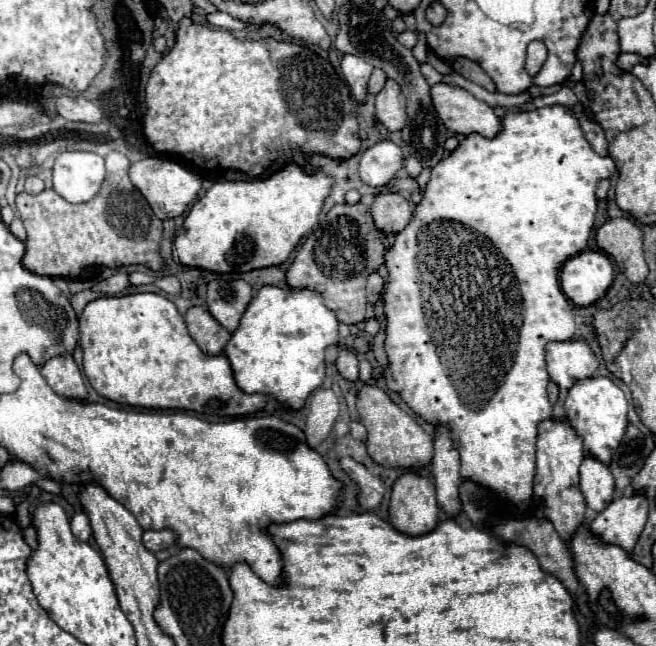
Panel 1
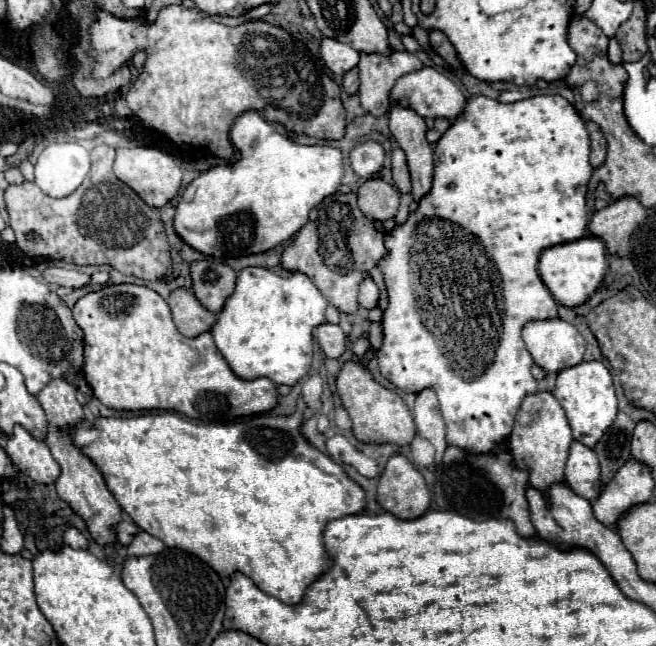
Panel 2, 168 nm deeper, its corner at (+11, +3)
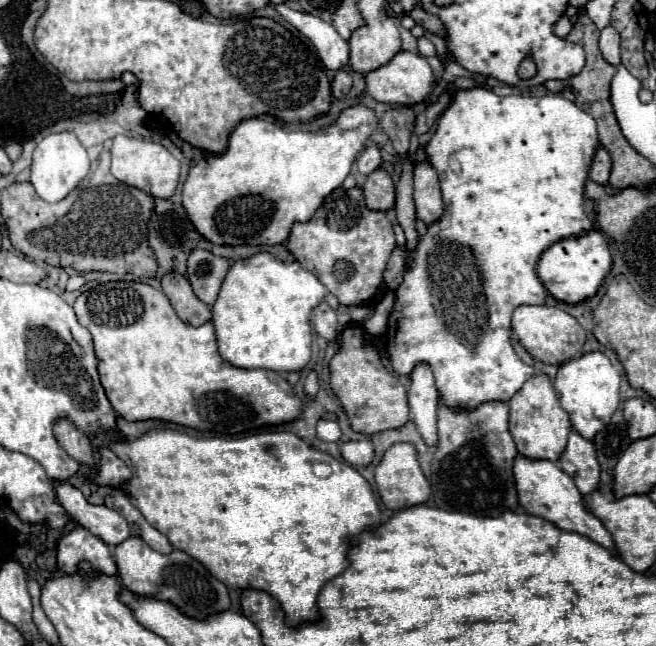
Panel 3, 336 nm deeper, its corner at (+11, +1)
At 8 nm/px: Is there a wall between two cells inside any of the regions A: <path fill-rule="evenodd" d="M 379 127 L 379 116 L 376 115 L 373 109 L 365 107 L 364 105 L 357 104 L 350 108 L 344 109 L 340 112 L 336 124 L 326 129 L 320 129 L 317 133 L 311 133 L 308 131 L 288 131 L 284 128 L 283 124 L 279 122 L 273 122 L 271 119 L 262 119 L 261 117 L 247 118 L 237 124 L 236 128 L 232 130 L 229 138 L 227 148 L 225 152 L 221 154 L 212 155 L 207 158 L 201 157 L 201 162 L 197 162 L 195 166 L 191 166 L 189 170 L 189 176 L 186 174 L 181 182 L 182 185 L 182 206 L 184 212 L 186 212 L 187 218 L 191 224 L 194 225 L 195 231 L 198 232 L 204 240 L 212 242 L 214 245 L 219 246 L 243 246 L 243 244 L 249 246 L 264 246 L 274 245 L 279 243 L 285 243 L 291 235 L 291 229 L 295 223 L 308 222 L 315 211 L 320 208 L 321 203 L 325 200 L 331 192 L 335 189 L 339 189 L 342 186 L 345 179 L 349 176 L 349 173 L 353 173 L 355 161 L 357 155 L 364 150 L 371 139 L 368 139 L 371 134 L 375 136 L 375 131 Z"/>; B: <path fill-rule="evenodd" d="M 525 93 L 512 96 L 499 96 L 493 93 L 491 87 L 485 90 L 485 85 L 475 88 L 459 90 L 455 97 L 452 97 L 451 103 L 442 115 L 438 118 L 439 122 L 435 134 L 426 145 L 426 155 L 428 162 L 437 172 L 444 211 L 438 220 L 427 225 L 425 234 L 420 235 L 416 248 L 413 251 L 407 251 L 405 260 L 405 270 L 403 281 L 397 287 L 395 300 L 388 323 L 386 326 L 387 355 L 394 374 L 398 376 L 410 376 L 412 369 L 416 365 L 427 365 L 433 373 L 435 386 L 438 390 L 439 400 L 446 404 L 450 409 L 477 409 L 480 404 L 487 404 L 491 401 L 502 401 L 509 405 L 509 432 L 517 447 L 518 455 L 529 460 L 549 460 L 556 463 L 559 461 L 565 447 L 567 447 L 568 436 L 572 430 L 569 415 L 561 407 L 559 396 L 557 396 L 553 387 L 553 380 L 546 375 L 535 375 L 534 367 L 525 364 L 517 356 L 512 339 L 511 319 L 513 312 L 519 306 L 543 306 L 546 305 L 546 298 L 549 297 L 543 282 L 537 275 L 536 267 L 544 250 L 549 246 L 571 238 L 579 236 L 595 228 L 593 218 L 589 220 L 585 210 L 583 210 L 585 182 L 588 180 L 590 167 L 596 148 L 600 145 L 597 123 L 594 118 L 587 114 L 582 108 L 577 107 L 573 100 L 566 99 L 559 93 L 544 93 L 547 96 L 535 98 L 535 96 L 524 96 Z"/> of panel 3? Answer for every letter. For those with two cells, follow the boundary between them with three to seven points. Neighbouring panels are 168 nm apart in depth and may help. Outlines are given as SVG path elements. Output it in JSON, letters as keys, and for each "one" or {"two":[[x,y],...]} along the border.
{"A":"one","B":{"two":[[534,375],[520,388],[508,402]]}}

